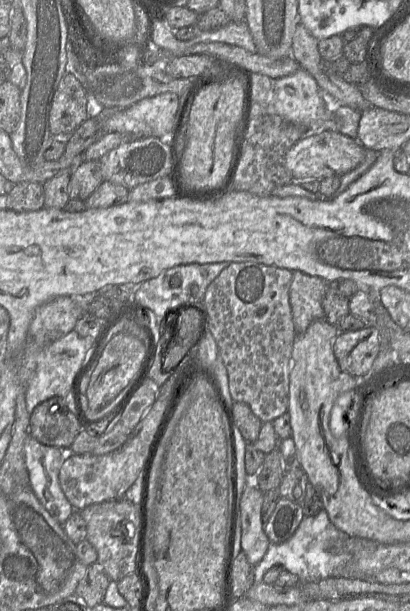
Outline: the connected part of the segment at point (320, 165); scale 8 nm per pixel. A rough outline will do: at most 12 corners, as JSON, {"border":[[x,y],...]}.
{"border":[[338,131],[295,143],[284,156],[294,180],[348,173],[366,149]]}

